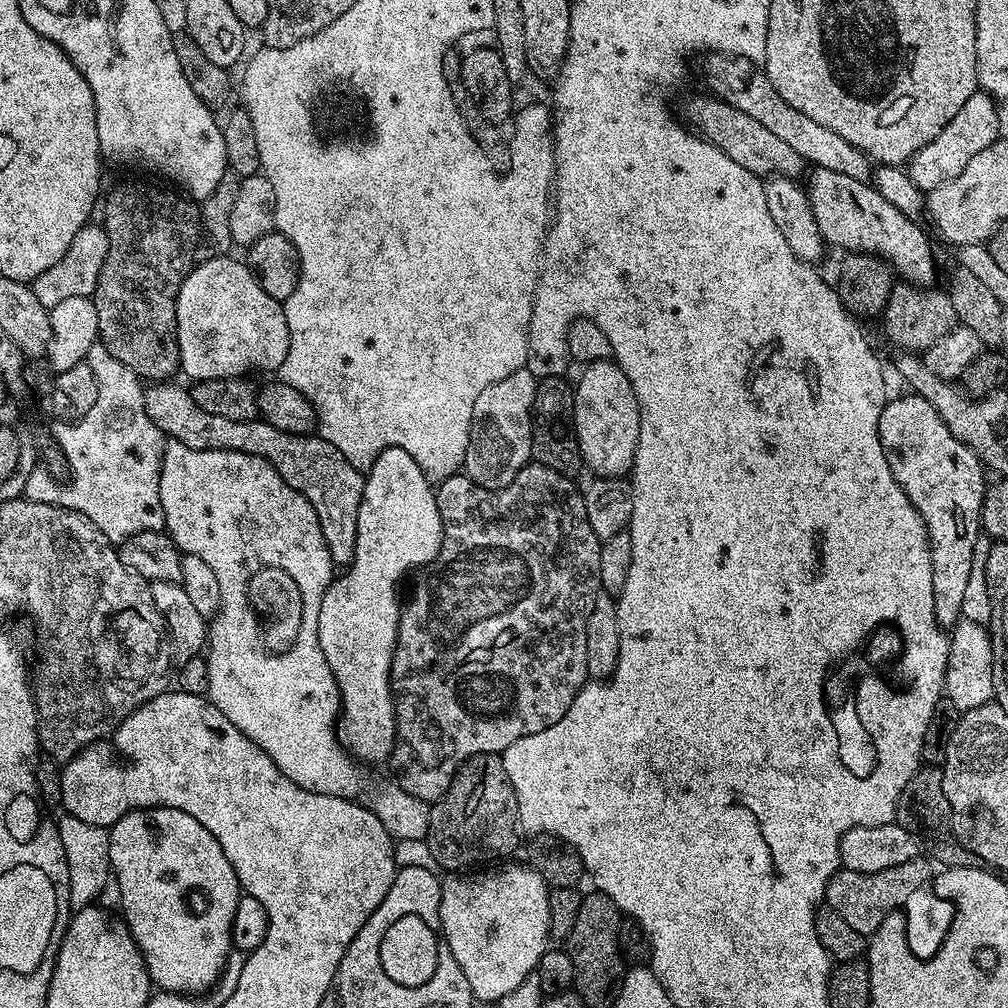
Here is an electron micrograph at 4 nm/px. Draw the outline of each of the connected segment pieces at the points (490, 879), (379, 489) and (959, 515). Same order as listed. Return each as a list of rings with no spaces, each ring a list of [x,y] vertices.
[[[518,868],[478,878],[456,878],[448,882],[446,892],[440,892],[439,916],[444,936],[455,960],[462,966],[462,974],[470,983],[473,997],[479,1003],[499,1003],[513,988],[535,973],[532,964],[542,950],[542,942],[551,932],[549,896],[547,888],[542,887],[532,872]]]
[[[387,448],[382,450],[382,454],[378,454],[378,458],[374,461],[371,468],[367,469],[366,479],[364,482],[364,493],[362,494],[362,502],[358,506],[358,528],[356,530],[356,545],[354,546],[354,558],[351,564],[343,569],[344,572],[335,577],[332,583],[328,585],[326,594],[322,598],[322,602],[318,606],[318,642],[322,646],[322,654],[326,654],[326,662],[334,676],[334,682],[340,691],[340,715],[336,722],[336,742],[339,747],[343,748],[353,760],[368,764],[380,764],[389,759],[392,755],[392,747],[396,745],[396,702],[392,698],[392,655],[394,654],[394,646],[396,645],[396,635],[398,634],[398,626],[400,625],[400,609],[402,607],[402,596],[400,600],[400,579],[407,574],[411,568],[423,569],[425,566],[431,565],[436,559],[442,546],[442,538],[444,537],[444,527],[442,526],[442,518],[438,514],[438,506],[436,505],[436,494],[433,485],[430,483],[429,477],[424,475],[424,470],[418,466],[418,462],[406,450],[401,448]]]
[[[907,394],[889,399],[885,403],[878,434],[882,442],[882,450],[886,454],[886,462],[890,466],[890,474],[902,486],[906,498],[918,510],[928,531],[928,546],[932,550],[932,577],[934,578],[934,618],[945,630],[952,630],[962,619],[962,597],[969,581],[971,558],[974,553],[975,540],[982,532],[980,511],[986,487],[986,469],[978,457],[942,422],[938,410],[926,402],[926,398],[915,394]]]

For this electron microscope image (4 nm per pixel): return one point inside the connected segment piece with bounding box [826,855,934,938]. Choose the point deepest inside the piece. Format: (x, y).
(864, 900)

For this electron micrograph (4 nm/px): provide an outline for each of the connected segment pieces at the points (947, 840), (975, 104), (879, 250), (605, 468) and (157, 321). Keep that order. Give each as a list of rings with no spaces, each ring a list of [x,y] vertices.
[[[921,766],[914,778],[906,782],[906,790],[902,790],[898,798],[895,823],[902,825],[911,836],[916,837],[923,851],[937,865],[944,868],[970,868],[973,867],[974,857],[970,850],[966,850],[958,842],[952,829],[950,802],[946,802],[946,790],[942,790],[943,777],[944,773],[939,767]]]
[[[981,90],[976,91],[962,105],[962,110],[958,110],[958,114],[954,114],[954,118],[950,118],[950,122],[946,122],[942,134],[938,134],[938,138],[934,138],[934,142],[922,146],[922,150],[915,152],[912,159],[908,161],[906,171],[908,177],[914,182],[914,186],[918,186],[925,194],[933,192],[946,182],[958,178],[958,174],[962,174],[962,170],[966,170],[966,166],[969,164],[970,158],[974,158],[974,154],[982,154],[982,150],[997,143],[1001,136],[1000,112],[996,106],[998,104],[995,99]]]
[[[813,167],[807,177],[806,191],[809,206],[814,218],[817,220],[818,230],[825,245],[836,248],[844,248],[845,253],[869,252],[871,256],[879,256],[881,260],[887,262],[893,273],[901,281],[915,286],[932,286],[936,280],[936,264],[932,261],[932,244],[924,237],[922,229],[916,225],[917,221],[911,216],[902,214],[871,183],[859,180],[858,178],[846,178],[846,174],[834,174],[834,170]]]
[[[611,359],[587,365],[572,392],[572,417],[587,471],[600,478],[624,478],[632,471],[638,446],[640,407],[630,378]]]
[[[124,184],[114,189],[104,204],[102,227],[108,233],[108,249],[102,274],[98,274],[98,286],[91,294],[94,310],[98,310],[98,340],[122,366],[130,366],[144,382],[171,381],[175,377],[172,375],[182,368],[176,341],[176,295],[197,259],[196,243],[202,240],[202,212],[191,199],[181,196],[160,188]]]

